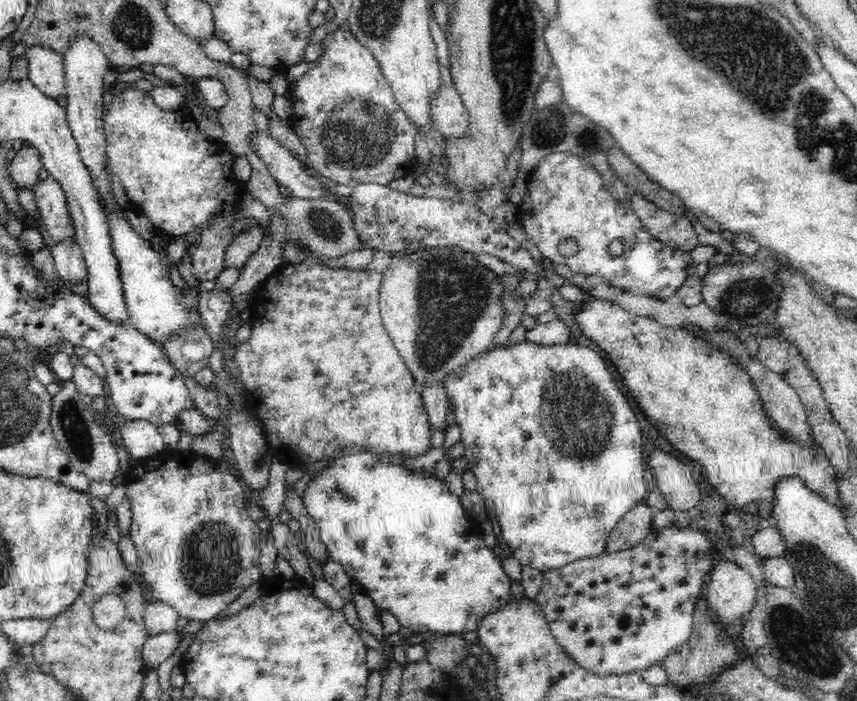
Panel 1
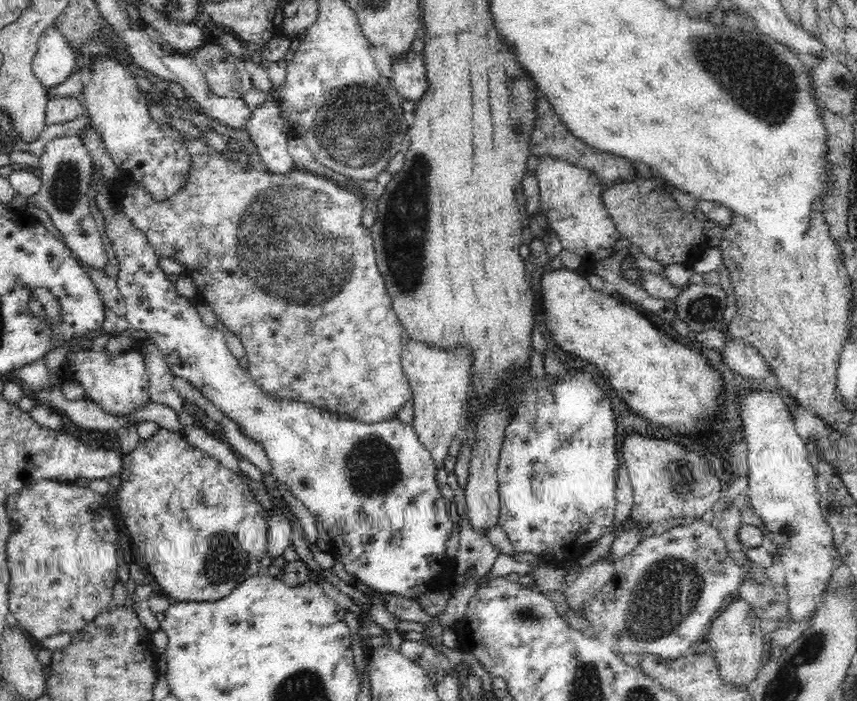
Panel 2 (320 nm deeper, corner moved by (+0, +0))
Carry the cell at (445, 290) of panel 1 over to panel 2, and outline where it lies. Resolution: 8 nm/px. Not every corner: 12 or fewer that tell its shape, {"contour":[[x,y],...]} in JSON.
{"contour":[[410,338],[413,429],[443,469],[466,410],[473,348]]}

